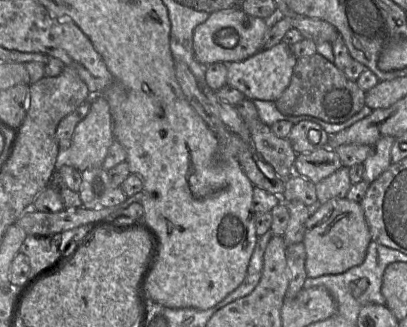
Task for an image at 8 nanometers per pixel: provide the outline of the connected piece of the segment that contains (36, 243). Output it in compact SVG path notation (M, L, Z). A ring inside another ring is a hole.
M61 234L35 237L27 235L19 252L29 259L31 278L52 268L60 260Z

